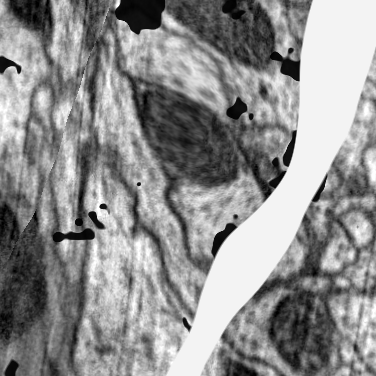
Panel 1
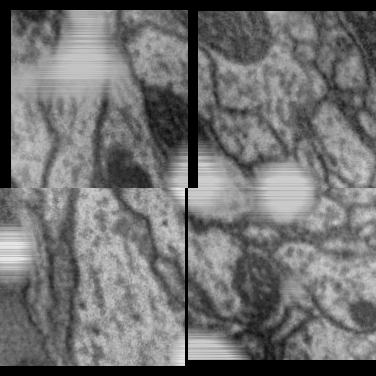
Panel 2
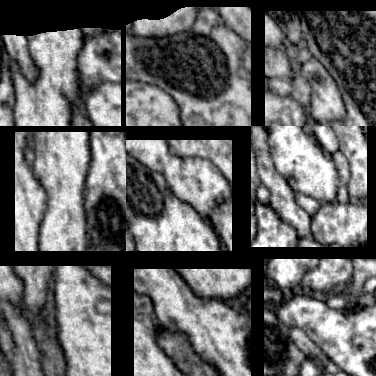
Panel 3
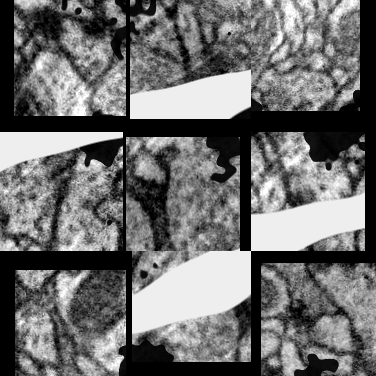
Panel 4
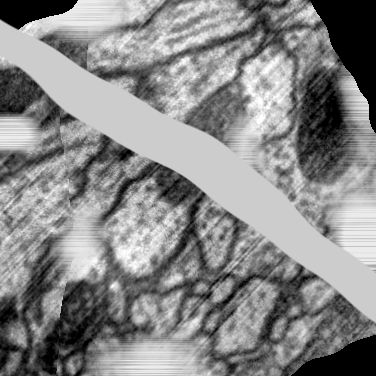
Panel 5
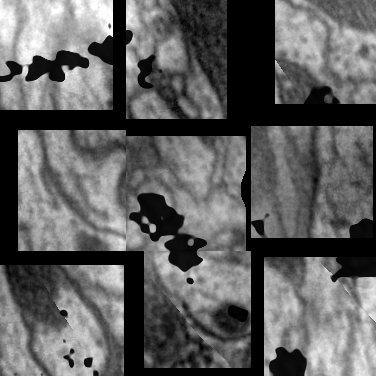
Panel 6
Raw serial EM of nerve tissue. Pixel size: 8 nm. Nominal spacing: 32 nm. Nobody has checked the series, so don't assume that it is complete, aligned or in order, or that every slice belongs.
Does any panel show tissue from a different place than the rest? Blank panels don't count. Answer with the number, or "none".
4

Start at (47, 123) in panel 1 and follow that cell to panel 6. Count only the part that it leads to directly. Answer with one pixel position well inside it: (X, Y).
(295, 338)

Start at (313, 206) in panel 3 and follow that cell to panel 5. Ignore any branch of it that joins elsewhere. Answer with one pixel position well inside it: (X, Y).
(209, 327)

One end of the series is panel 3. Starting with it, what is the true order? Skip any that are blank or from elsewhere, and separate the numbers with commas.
3, 2, 5, 6, 1

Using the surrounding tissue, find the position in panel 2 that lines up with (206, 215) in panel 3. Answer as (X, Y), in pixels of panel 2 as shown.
(251, 169)

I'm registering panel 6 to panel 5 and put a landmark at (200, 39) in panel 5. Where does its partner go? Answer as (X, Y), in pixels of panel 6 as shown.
(341, 369)

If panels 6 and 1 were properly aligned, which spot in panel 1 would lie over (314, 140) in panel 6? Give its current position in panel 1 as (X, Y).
(83, 266)

